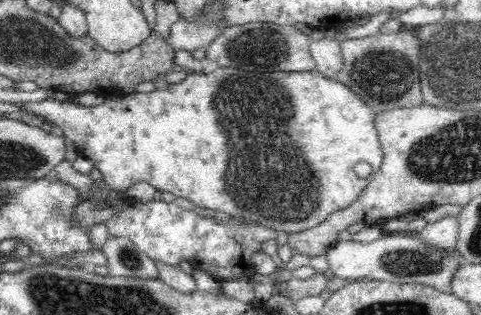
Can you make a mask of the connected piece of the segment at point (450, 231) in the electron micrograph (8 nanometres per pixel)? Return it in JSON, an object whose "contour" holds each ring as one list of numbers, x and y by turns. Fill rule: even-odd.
{"contour":[[457,215,444,217,436,222,427,223,419,235,419,240,431,248,437,248,445,254,456,249,459,237]]}

